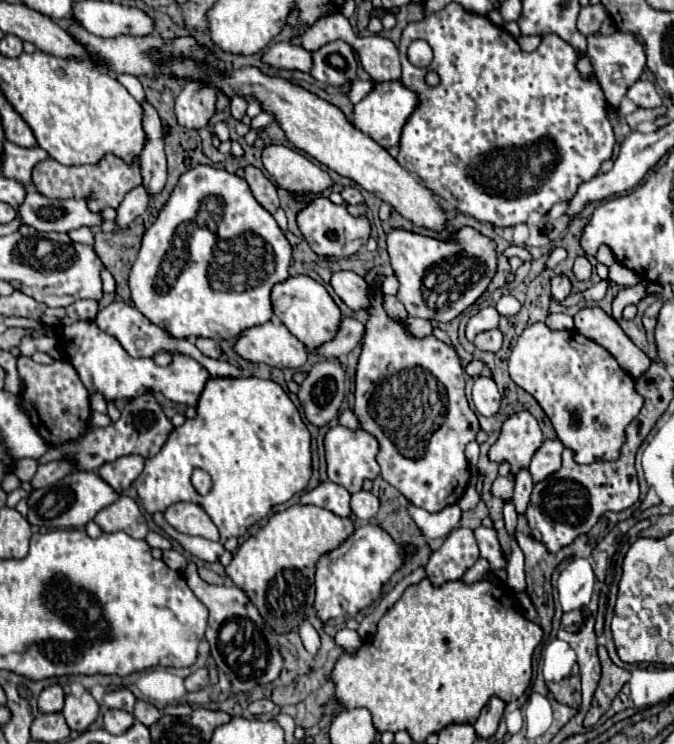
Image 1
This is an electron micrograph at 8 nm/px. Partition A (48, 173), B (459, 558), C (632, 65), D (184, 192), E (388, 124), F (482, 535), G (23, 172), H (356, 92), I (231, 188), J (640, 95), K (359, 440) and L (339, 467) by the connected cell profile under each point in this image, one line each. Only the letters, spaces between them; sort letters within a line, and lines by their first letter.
A
B
C
D I
E
F
G
H
J
K L

